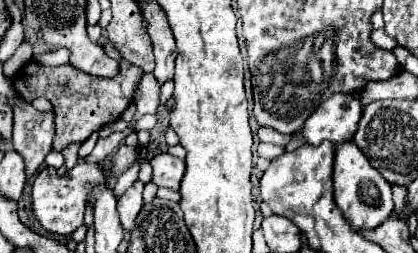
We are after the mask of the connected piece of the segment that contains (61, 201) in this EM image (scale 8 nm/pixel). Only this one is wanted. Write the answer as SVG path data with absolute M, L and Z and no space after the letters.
M77 162L71 170L67 170L65 176L57 176L55 168L45 166L33 182L33 214L39 220L39 224L49 232L69 234L75 232L79 226L83 226L83 214L85 214L85 194L87 190L105 180L105 172L99 164L89 162Z

